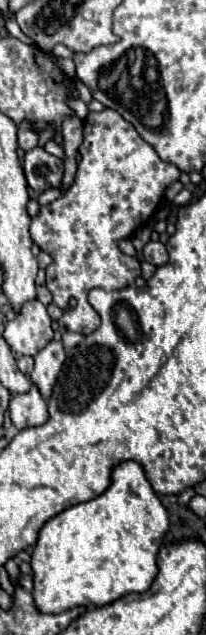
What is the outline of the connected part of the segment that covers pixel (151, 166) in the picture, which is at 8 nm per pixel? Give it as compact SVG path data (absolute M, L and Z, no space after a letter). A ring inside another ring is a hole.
M110 108L88 114L84 122L84 142L80 144L80 156L82 158L78 162L74 184L62 198L40 208L40 214L30 224L30 236L44 252L52 256L52 264L46 268L46 286L52 292L54 304L64 312L58 320L58 328L62 332L70 330L86 336L100 326L100 316L96 316L94 308L88 304L88 292L92 288L120 290L134 284L134 280L140 276L140 262L138 258L126 256L118 248L118 242L122 238L130 238L152 218L164 200L166 188L180 178L180 170L174 164L160 160L154 148L142 140L134 126ZM70 298L76 298L74 308L68 306Z

